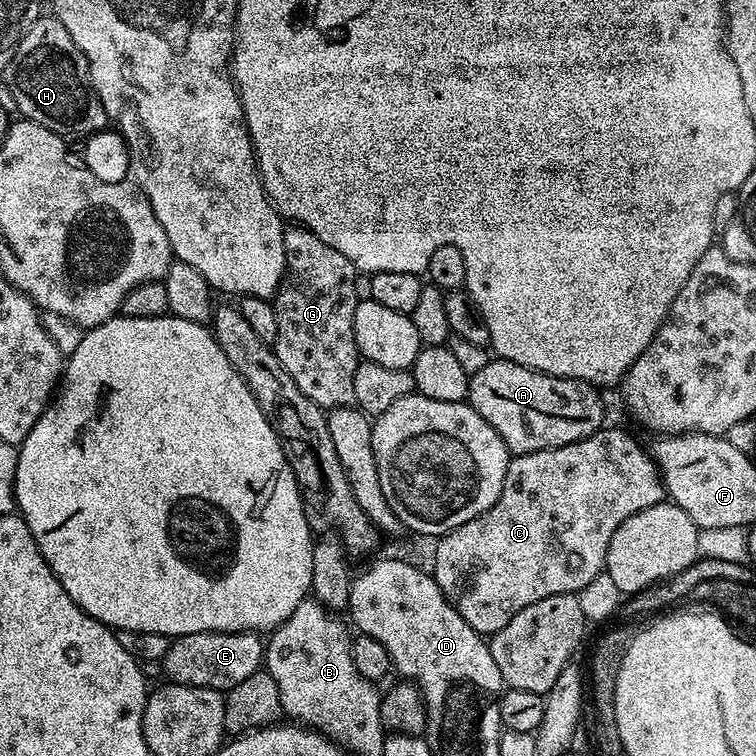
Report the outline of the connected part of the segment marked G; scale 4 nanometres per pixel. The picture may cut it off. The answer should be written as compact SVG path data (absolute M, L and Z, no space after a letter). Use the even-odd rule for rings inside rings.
M288 226L284 230L284 277L274 297L278 318L278 338L274 351L282 370L298 382L298 390L318 407L331 410L355 405L354 370L358 370L361 354L354 338L354 310L358 301L354 298L354 278L358 270L352 265L351 256L338 254L334 246L326 246L325 240L311 227Z

